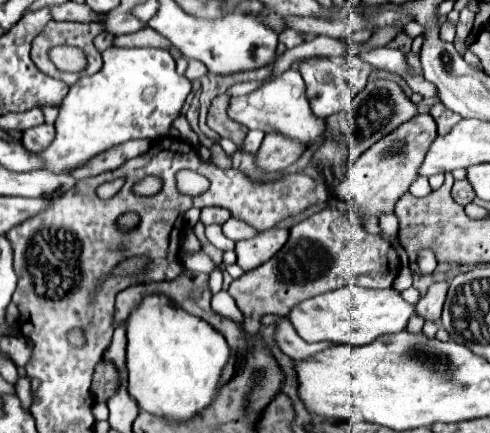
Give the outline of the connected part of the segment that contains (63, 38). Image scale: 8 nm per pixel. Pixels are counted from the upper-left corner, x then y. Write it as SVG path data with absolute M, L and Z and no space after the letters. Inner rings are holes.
M48 22L46 28L34 38L32 42L32 60L34 64L48 76L58 78L62 82L66 82L68 86L72 86L74 82L78 82L78 78L82 78L84 74L96 74L102 68L102 56L100 52L94 48L92 40L102 34L106 28L100 22L88 22L88 24L80 24L80 22ZM58 44L72 44L78 46L86 52L88 56L88 68L84 72L60 72L48 58L48 50L52 46Z

